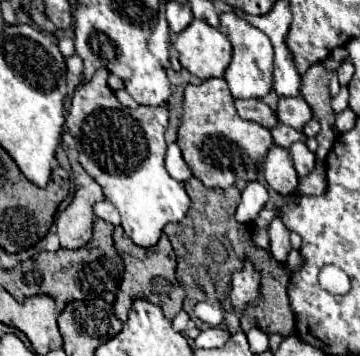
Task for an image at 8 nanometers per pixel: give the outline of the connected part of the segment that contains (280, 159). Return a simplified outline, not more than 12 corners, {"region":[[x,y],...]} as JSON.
{"region":[[274,144],[264,178],[282,196],[294,194],[298,174],[288,148]]}

